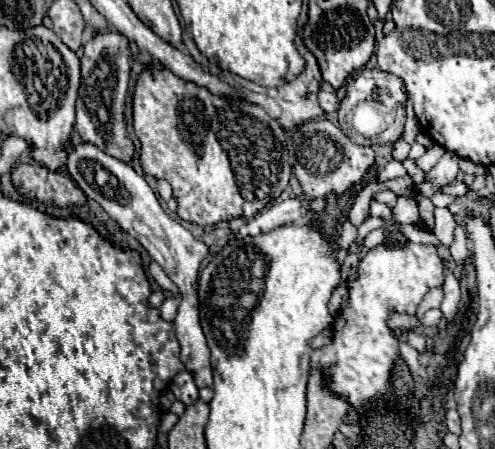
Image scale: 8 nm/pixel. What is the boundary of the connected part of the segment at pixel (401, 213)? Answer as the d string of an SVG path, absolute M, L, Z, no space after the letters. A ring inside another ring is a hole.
M399 196L395 208L393 208L393 220L401 224L415 224L419 222L419 208L417 202L409 196Z

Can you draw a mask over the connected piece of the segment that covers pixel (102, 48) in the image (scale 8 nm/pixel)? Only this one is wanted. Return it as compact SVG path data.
M101 32L85 44L85 54L81 58L81 88L77 100L77 122L75 130L79 136L95 144L105 154L131 162L135 156L135 144L127 132L125 120L125 98L129 88L129 50L127 38L117 32Z

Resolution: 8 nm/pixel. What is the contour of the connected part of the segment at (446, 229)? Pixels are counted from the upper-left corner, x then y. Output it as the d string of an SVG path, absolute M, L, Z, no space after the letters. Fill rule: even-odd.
M437 208L435 210L435 230L433 234L439 238L439 242L443 246L449 246L455 238L453 238L453 230L455 230L455 216L447 210L447 208Z

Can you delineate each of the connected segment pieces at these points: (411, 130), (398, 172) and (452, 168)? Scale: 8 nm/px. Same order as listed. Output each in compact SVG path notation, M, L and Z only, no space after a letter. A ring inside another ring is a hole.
M408 95L408 99L406 102L406 122L405 122L405 132L403 132L403 138L407 140L407 142L415 142L415 136L417 136L417 132L419 132L421 128L419 128L419 122L417 122L417 117L415 116L413 105Z
M389 162L379 174L377 174L377 182L385 182L389 178L397 178L397 176L405 176L407 170L403 168L401 162Z
M447 152L439 164L429 172L429 180L435 184L435 186L445 186L445 184L451 184L459 172L457 168L457 162L459 158L453 154L453 152Z

